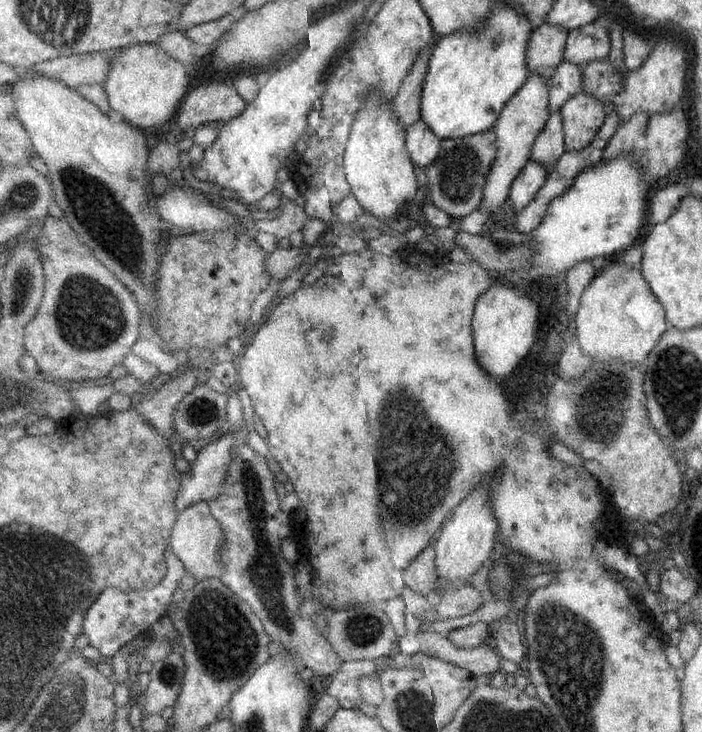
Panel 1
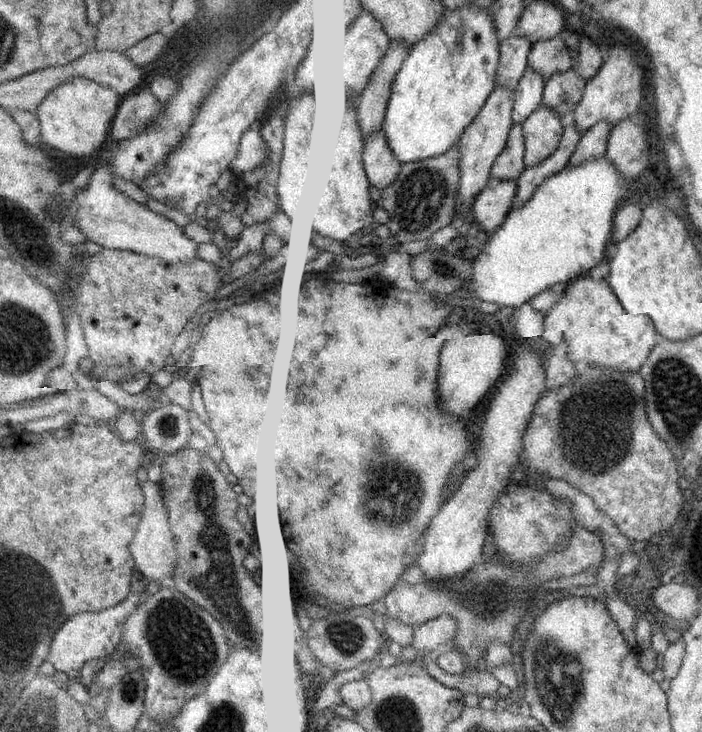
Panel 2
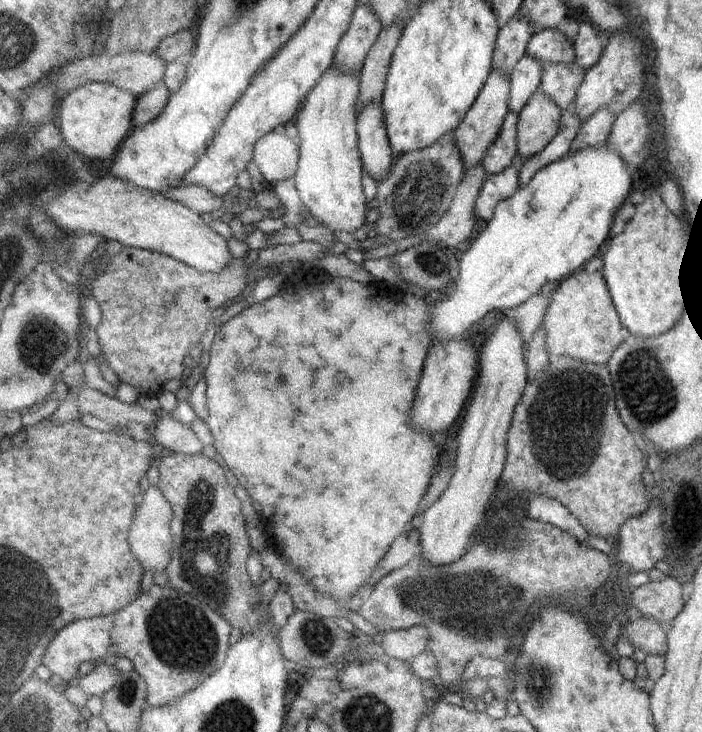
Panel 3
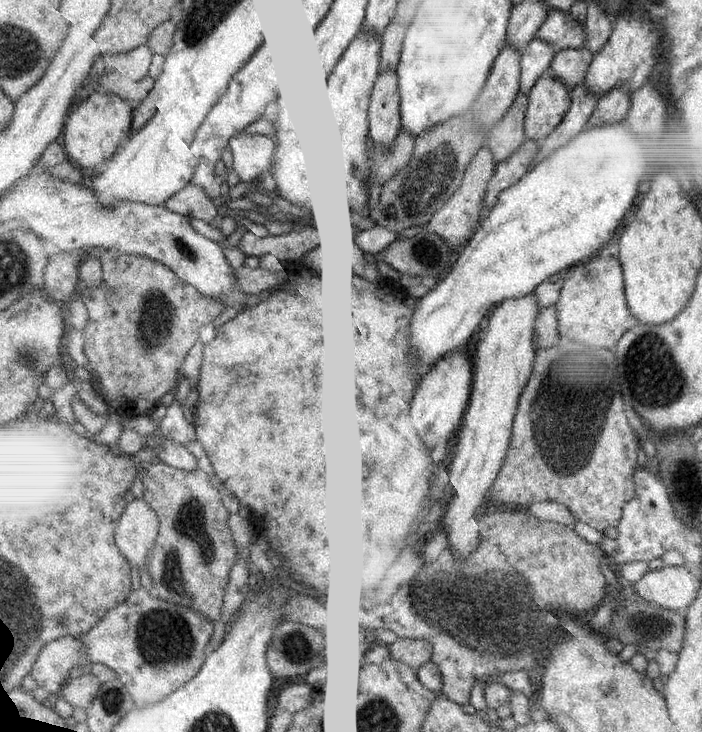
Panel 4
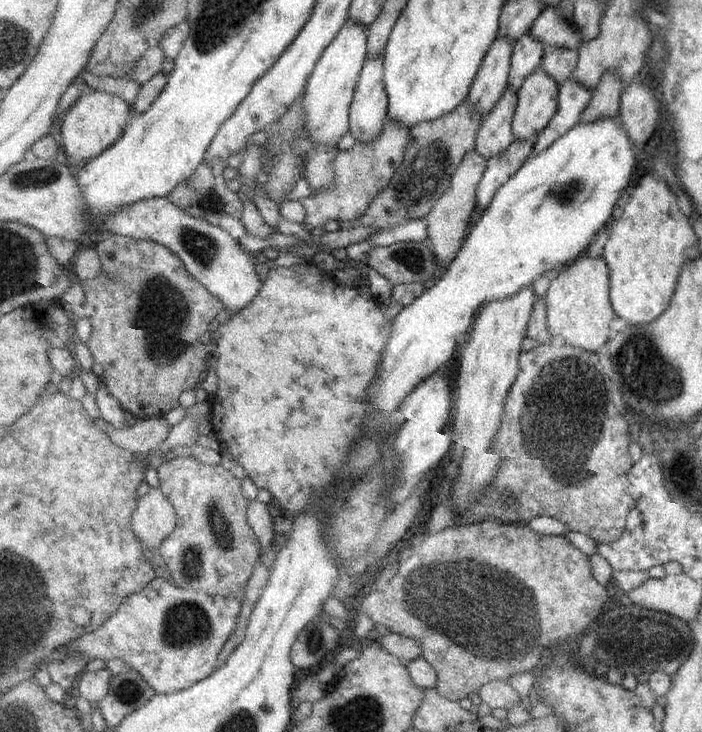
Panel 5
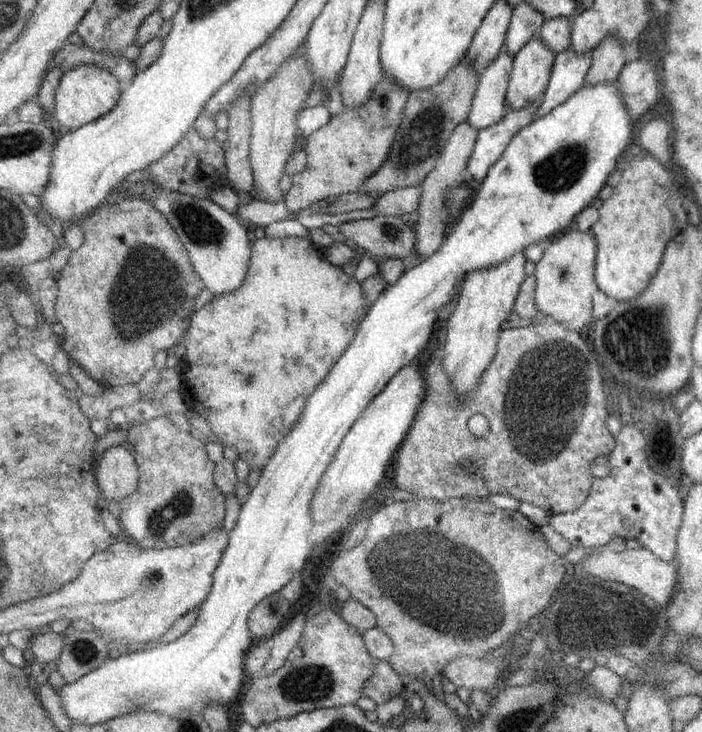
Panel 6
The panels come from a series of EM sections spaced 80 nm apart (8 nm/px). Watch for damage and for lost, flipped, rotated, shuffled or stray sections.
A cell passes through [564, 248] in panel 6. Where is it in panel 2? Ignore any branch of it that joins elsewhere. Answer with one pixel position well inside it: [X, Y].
[608, 329]

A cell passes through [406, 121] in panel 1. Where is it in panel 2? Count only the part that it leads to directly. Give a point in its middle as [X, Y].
[372, 107]

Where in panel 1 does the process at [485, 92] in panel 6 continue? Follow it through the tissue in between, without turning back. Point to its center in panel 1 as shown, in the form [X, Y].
[550, 147]

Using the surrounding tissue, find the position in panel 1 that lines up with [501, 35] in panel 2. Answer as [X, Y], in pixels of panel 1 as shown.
[543, 11]

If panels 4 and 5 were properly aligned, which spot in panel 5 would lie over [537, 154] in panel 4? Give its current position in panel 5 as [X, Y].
[523, 161]

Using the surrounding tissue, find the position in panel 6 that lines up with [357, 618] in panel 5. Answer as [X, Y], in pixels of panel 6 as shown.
[319, 587]

